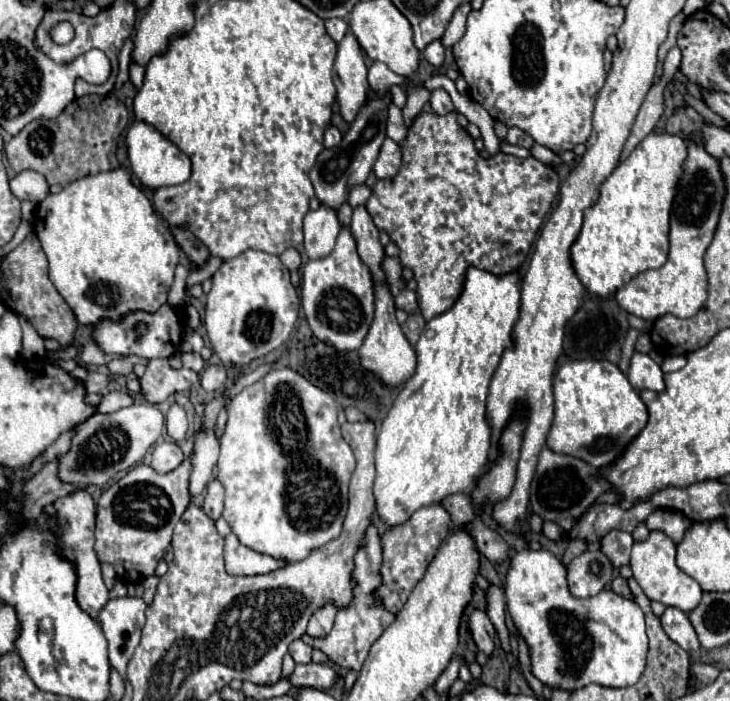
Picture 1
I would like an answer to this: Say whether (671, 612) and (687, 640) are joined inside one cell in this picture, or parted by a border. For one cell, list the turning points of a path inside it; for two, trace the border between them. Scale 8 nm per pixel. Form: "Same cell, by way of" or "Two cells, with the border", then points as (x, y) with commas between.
Same cell, by way of (675, 612), (685, 624)

